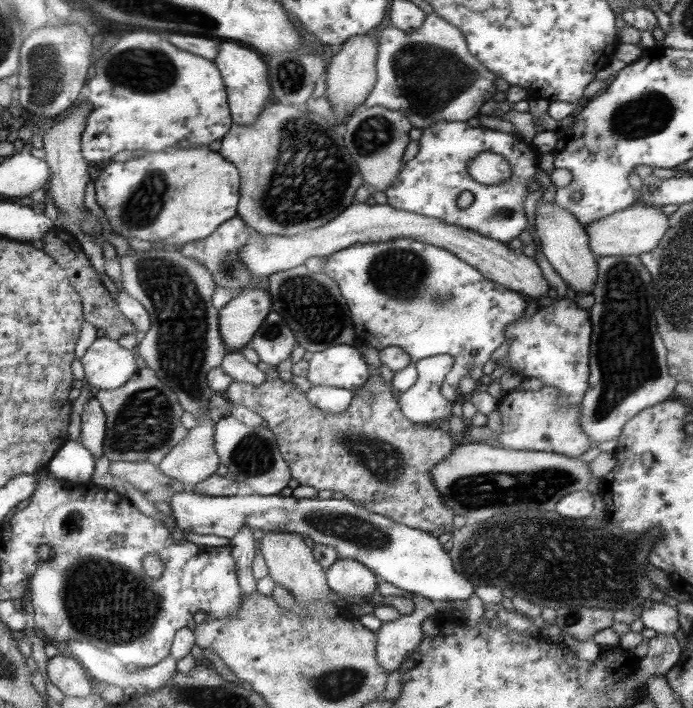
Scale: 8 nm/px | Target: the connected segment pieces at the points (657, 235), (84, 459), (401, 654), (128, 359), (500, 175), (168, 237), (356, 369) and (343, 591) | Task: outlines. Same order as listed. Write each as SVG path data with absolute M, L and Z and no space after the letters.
M642 202L615 212L605 218L597 218L589 224L586 232L589 236L590 251L598 256L636 256L656 250L668 230L671 230L671 220L658 206Z
M71 440L55 456L50 469L67 482L86 484L92 482L96 474L96 461L94 453L81 440Z
M415 595L412 602L415 611L410 615L400 615L401 619L383 623L378 632L377 661L380 666L390 672L398 670L402 663L420 647L422 637L422 622L438 616L439 609L435 602Z
M100 337L82 358L88 383L100 390L117 390L136 375L136 351L124 350L118 341Z
M490 151L481 152L470 159L466 170L480 184L490 186L510 181L510 164L503 156Z
M170 147L166 152L139 153L127 162L110 162L100 178L96 178L97 202L105 211L106 222L114 234L148 241L162 242L168 248L188 245L189 242L208 238L220 224L237 216L238 188L241 176L236 165L226 161L220 152L208 147L178 149Z
M341 344L315 352L309 360L306 379L311 388L326 386L352 391L364 386L370 374L364 355L353 346Z
M349 558L338 559L330 568L325 571L330 591L344 597L344 603L348 597L359 596L361 598L373 598L377 594L379 579L366 565L360 564Z

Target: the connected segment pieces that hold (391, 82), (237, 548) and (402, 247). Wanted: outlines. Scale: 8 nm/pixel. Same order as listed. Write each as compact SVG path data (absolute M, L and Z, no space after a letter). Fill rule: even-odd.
M431 13L425 18L425 22L418 30L412 30L410 32L404 32L400 28L392 26L384 26L384 28L377 31L379 38L379 55L377 56L377 71L378 80L373 91L370 93L369 98L366 100L363 106L372 107L383 107L386 109L392 109L395 112L400 112L406 114L409 118L410 123L414 125L414 128L424 130L436 123L441 121L445 122L467 122L470 118L476 117L480 106L484 106L490 98L494 98L494 94L498 92L494 80L496 80L496 75L491 73L489 69L486 68L485 64L482 64L473 53L469 51L469 46L466 46L466 38L464 38L465 33L457 27L457 25L450 24L445 18L438 16L436 13Z
M243 526L241 532L230 540L232 553L236 560L237 578L241 584L242 597L248 597L257 590L257 581L253 576L253 562L258 542L249 526Z
M396 238L386 242L372 242L370 244L354 244L353 247L335 252L327 257L323 270L338 284L341 284L342 296L346 297L353 312L357 340L370 343L377 349L390 345L402 347L412 357L408 367L394 374L390 388L396 396L405 394L418 380L417 362L436 355L450 355L453 357L453 368L446 376L443 387L444 395L456 402L458 382L471 372L470 377L482 381L491 366L490 358L504 344L507 338L507 326L522 318L526 310L526 300L518 292L512 292L488 277L482 276L473 265L466 264L461 257L449 250L436 245L425 244L424 241L410 238ZM468 364L474 364L474 369L468 370Z

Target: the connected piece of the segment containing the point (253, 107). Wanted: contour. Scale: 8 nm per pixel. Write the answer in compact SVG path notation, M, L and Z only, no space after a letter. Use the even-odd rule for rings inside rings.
M222 42L219 46L220 56L214 60L224 77L225 88L228 90L228 100L230 113L233 116L233 124L250 127L256 123L256 119L262 115L266 109L266 102L270 98L273 90L270 90L271 82L268 82L269 66L264 64L264 60L254 54L252 50L246 50L234 42ZM264 104L264 108L262 108Z

